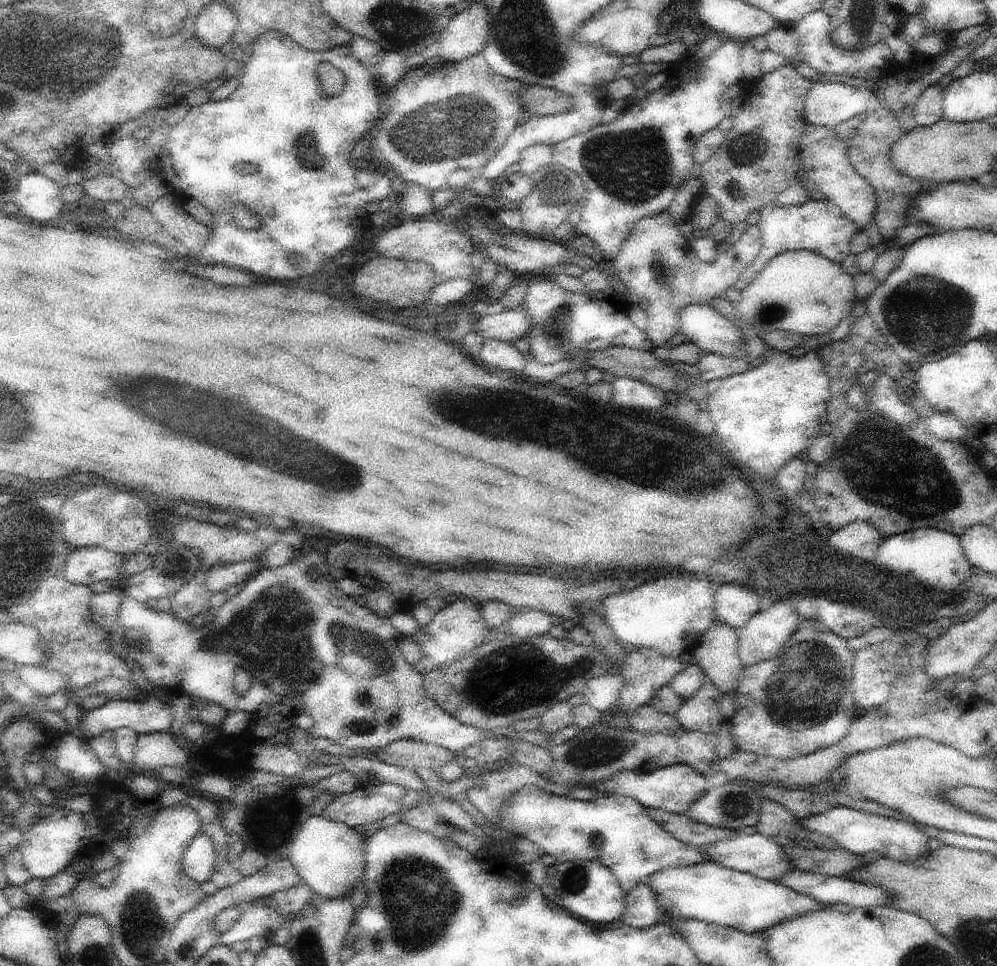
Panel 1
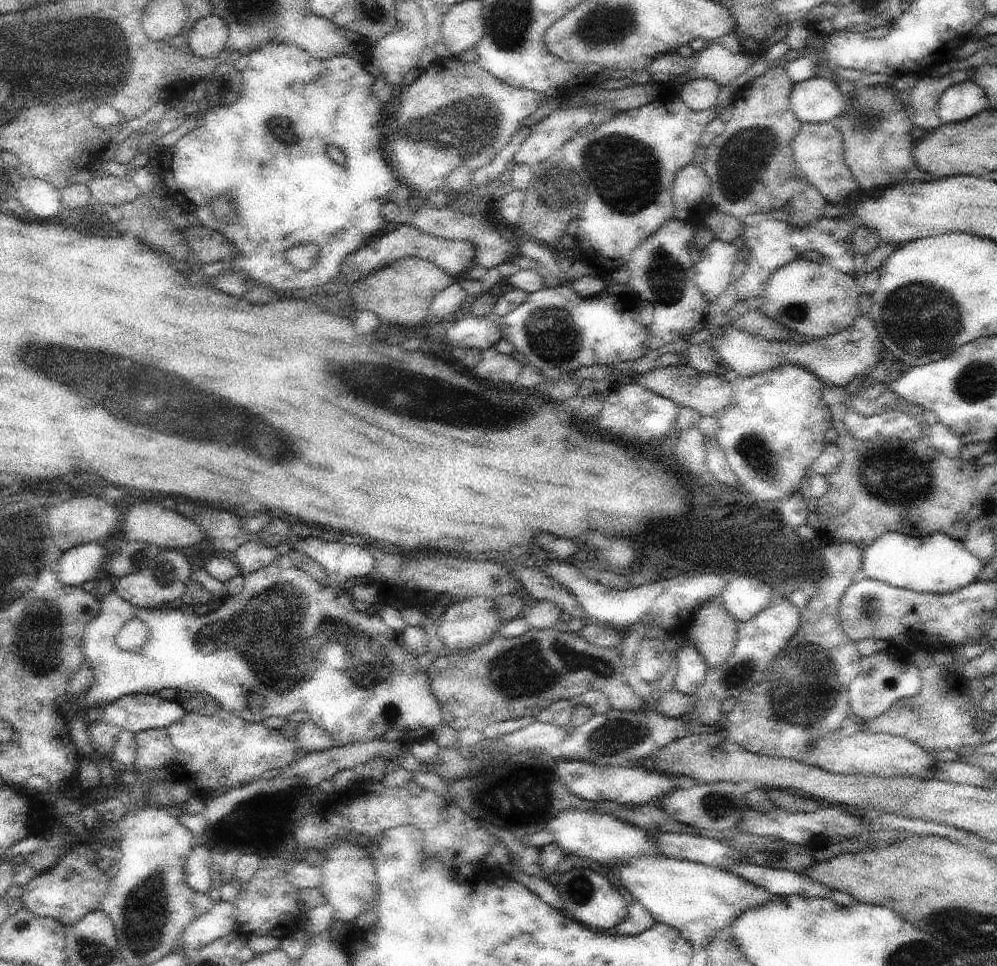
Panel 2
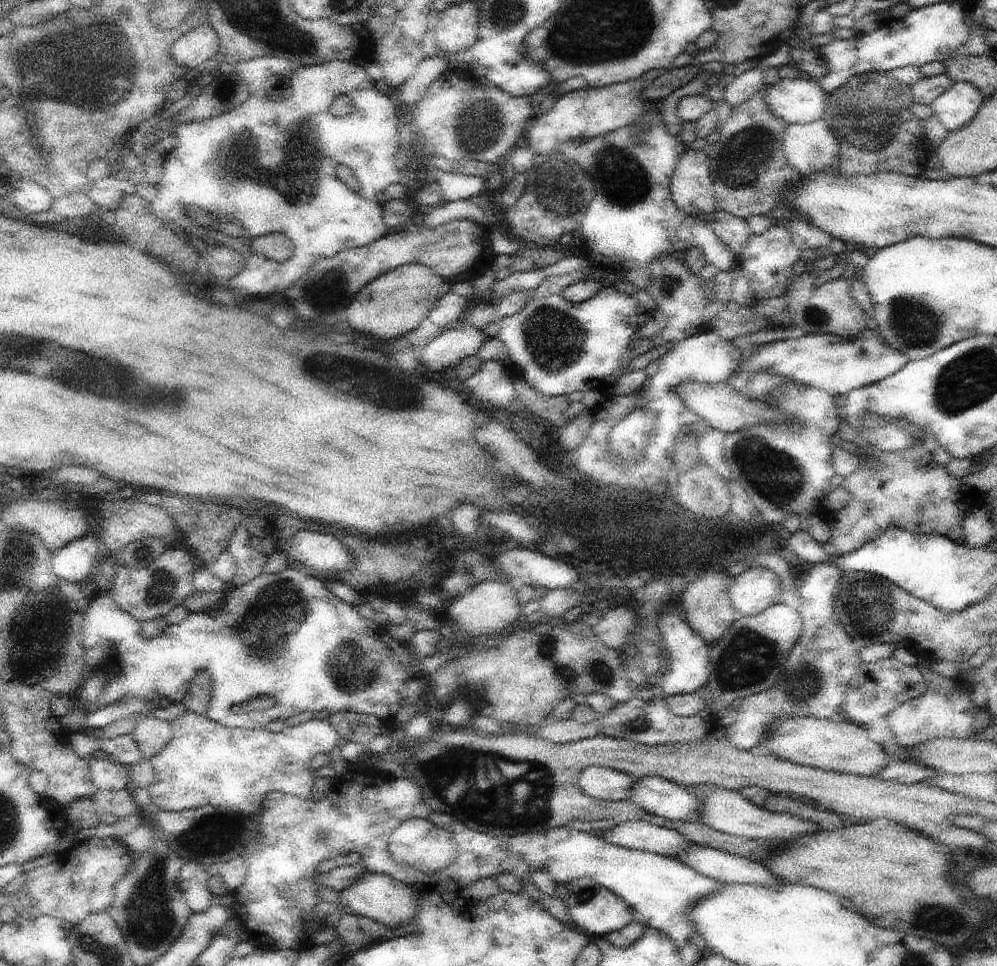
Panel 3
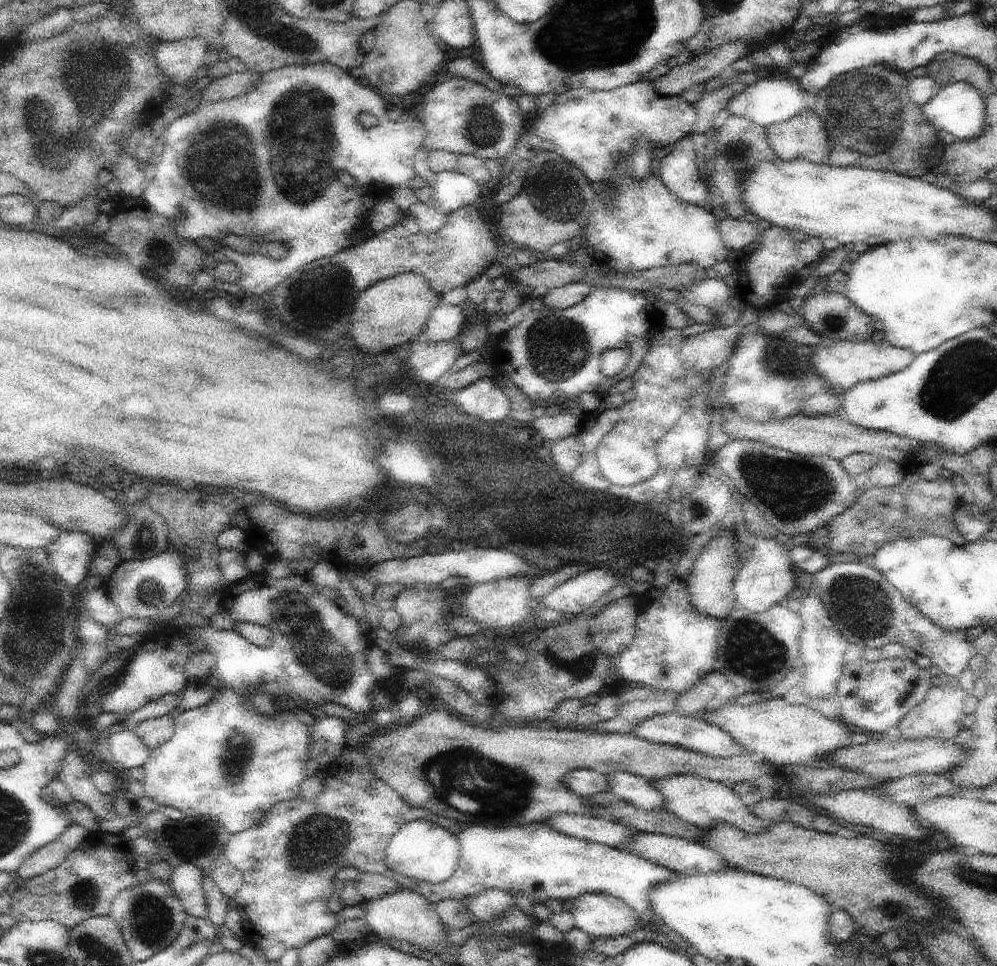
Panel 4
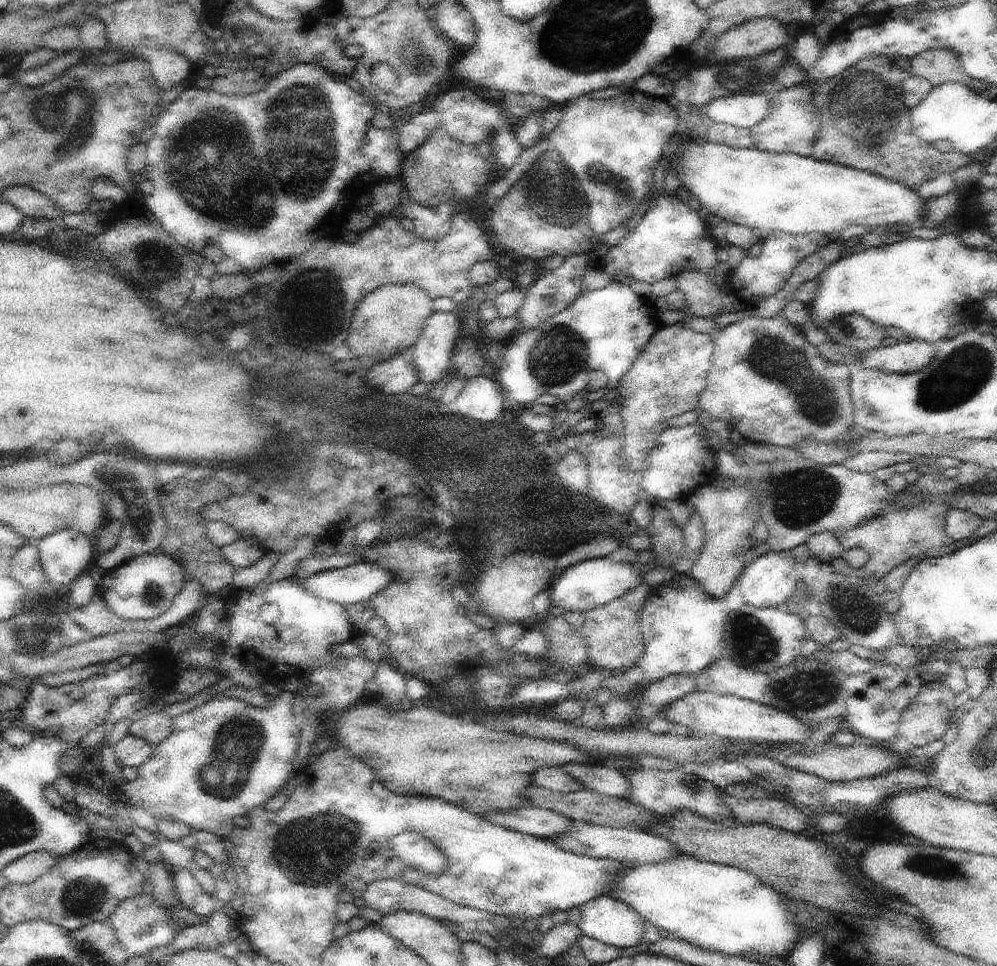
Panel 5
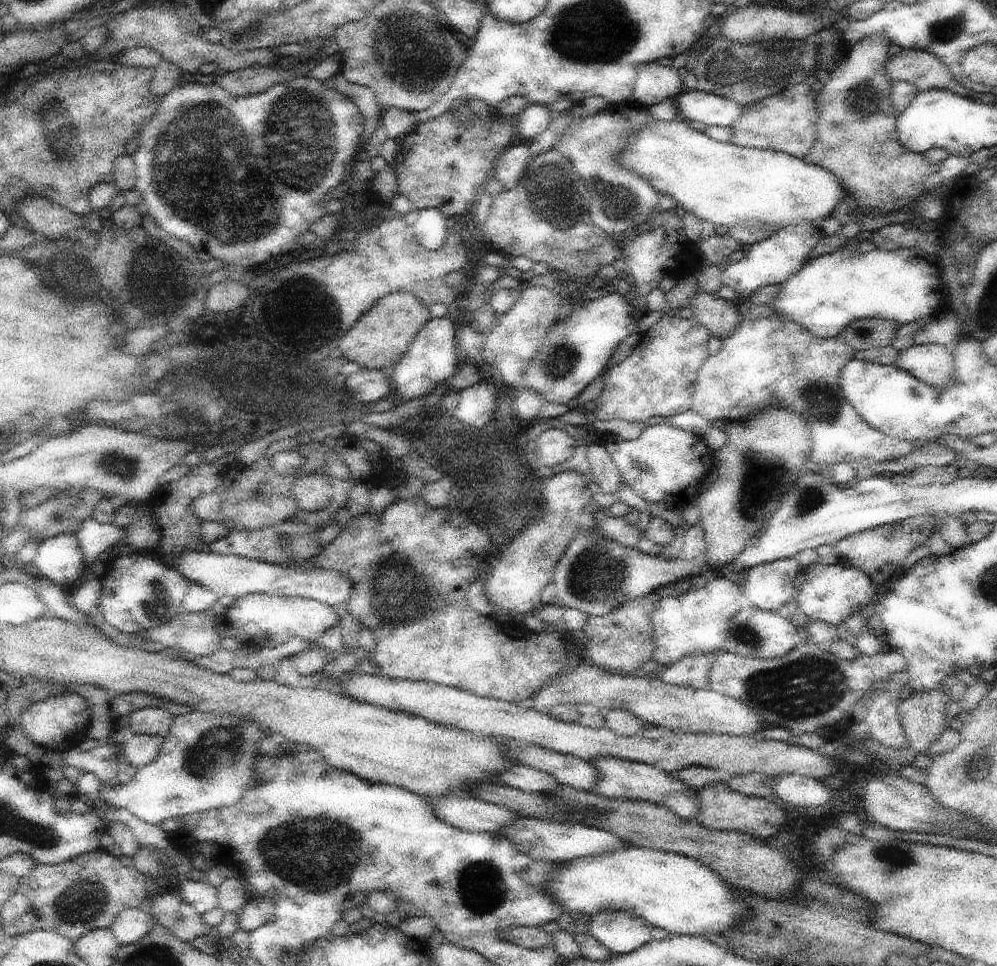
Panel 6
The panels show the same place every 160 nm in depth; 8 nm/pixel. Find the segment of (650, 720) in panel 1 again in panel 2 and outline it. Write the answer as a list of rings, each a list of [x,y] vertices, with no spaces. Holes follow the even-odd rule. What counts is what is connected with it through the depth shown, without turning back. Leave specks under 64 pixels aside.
[[[553,627],[530,628],[523,635],[506,639],[497,634],[486,644],[465,652],[439,653],[427,670],[436,700],[440,703],[445,724],[460,730],[476,729],[480,732],[490,723],[522,717],[537,717],[545,708],[560,699],[572,700],[587,690],[598,689],[608,696],[611,708],[619,711],[643,711],[649,701],[644,700],[630,686],[623,671],[619,650],[588,642],[578,632],[567,629],[561,633]]]

